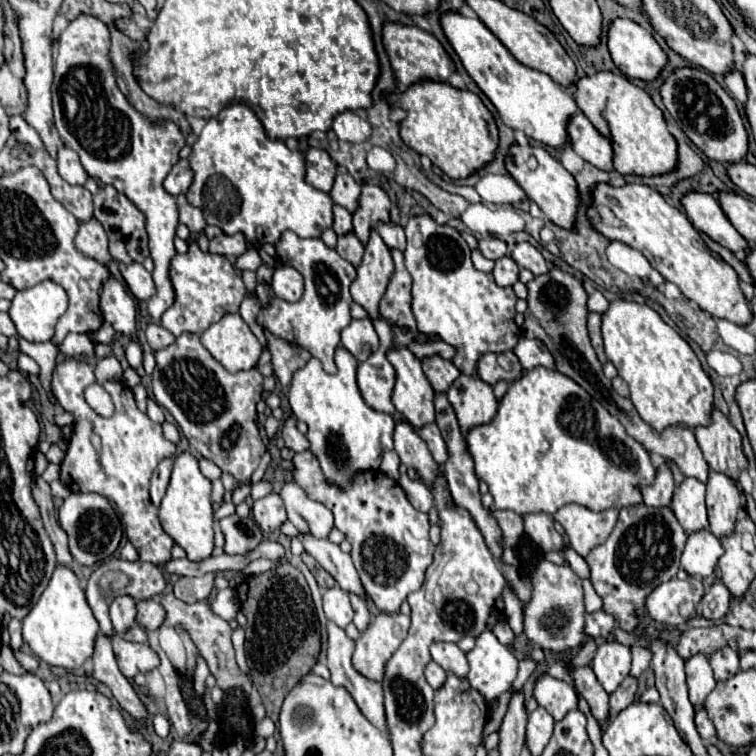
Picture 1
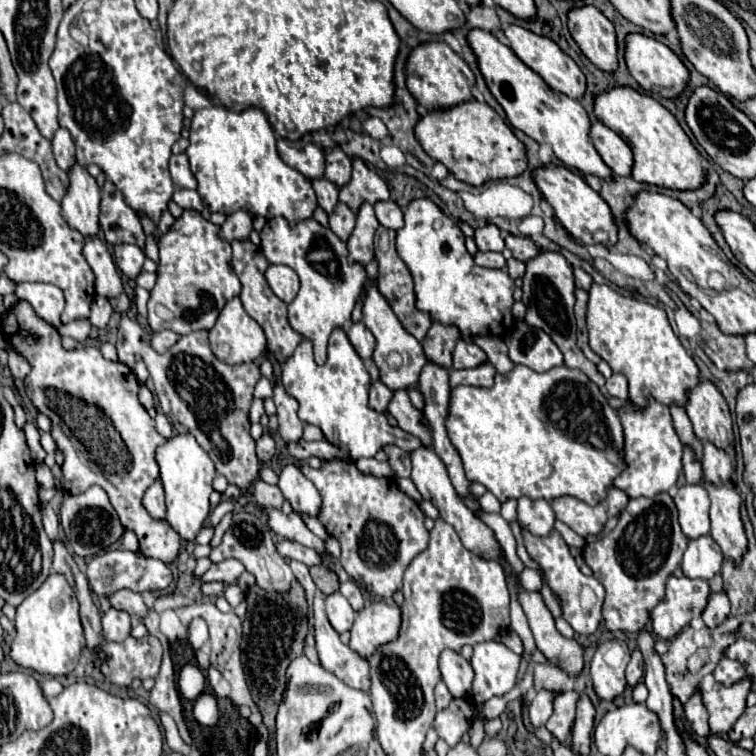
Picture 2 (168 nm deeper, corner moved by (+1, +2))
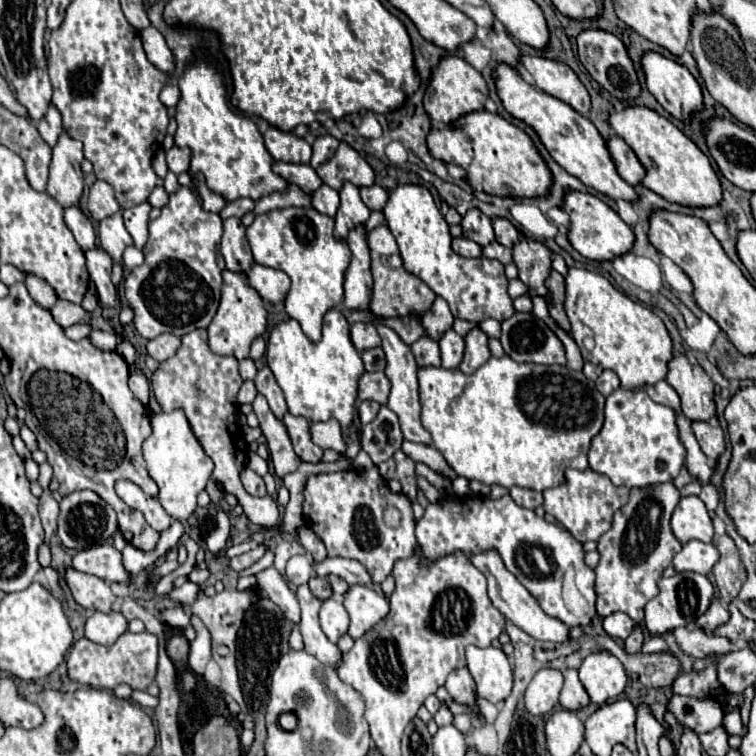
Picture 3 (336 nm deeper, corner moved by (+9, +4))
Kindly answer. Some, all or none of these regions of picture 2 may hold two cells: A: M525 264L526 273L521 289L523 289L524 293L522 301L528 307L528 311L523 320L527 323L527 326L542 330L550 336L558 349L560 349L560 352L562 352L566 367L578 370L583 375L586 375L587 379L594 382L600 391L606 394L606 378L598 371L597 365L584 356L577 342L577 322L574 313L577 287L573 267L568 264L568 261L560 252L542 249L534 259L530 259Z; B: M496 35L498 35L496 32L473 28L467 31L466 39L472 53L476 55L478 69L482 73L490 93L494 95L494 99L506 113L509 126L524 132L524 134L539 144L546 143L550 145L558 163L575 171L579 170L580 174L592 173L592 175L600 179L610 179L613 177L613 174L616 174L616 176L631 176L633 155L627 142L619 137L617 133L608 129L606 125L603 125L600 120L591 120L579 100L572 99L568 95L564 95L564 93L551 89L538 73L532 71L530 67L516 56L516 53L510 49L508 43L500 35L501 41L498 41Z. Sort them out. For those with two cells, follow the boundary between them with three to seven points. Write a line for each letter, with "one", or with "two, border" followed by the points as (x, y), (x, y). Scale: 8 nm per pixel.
A: one
B: two, border (591, 120), (588, 129), (589, 141), (601, 160), (613, 173)

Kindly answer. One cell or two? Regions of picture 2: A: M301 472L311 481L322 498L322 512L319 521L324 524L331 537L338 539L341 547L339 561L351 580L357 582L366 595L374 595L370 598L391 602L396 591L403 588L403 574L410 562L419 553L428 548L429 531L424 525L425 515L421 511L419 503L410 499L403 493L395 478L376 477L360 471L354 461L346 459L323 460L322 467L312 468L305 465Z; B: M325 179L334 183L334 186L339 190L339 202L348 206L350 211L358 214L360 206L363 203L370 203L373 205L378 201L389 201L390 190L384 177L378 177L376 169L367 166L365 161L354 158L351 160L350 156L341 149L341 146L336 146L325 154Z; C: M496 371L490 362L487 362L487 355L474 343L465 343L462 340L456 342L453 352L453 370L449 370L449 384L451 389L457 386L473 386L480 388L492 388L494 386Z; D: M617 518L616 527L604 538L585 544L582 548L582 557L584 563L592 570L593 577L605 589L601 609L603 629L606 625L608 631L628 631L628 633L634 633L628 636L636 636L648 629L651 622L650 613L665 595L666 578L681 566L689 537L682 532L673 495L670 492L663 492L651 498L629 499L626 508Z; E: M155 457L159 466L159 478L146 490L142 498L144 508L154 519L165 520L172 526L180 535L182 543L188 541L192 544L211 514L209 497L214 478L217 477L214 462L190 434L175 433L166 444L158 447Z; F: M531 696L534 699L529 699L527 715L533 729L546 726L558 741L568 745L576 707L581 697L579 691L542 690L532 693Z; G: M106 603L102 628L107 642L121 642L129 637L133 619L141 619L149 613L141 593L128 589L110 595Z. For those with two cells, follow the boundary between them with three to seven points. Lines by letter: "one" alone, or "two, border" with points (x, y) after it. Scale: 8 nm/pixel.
A: one
B: two, border (353, 160), (349, 180), (338, 189)
C: two, border (487, 362), (470, 368), (453, 370)
D: one
E: two, border (159, 477), (159, 481), (164, 489), (165, 519)
F: two, border (555, 692), (552, 699), (551, 715), (544, 723), (545, 725)
G: two, border (108, 606), (125, 610), (132, 619)

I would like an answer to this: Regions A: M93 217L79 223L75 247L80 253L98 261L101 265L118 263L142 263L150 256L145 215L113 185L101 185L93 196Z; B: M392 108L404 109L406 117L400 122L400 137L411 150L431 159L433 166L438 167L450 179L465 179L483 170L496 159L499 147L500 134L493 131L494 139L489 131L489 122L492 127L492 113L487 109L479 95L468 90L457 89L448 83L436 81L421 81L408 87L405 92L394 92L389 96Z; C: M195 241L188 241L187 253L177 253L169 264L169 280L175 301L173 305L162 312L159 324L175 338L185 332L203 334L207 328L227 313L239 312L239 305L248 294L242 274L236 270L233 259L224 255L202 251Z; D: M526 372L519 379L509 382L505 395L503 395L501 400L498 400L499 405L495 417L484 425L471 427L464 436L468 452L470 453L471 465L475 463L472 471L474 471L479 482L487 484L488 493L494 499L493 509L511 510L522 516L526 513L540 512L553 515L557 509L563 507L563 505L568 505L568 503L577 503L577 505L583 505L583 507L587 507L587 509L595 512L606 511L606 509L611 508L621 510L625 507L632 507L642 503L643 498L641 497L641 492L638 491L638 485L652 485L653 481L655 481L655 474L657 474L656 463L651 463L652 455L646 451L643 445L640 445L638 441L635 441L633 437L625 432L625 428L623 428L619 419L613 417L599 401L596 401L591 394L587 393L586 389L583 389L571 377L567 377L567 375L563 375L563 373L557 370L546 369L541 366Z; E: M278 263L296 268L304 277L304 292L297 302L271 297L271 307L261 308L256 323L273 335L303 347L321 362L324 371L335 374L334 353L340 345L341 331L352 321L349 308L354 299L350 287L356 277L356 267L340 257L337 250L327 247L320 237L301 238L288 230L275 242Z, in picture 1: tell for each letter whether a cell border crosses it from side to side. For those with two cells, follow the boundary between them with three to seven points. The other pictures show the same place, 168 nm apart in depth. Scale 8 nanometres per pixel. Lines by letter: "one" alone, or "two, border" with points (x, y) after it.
A: two, border (94, 216), (106, 234), (108, 253), (113, 261)
B: one
C: one
D: one
E: one

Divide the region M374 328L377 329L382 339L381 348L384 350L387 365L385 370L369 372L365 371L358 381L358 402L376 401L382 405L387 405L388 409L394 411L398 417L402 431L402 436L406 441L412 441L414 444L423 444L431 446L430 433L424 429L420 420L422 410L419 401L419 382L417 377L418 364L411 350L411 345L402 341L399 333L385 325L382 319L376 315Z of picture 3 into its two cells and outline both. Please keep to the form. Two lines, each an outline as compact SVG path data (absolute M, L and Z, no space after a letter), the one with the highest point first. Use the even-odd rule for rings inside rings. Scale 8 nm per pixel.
M376 315L374 321L374 328L377 329L380 338L382 339L381 348L384 350L387 365L385 367L385 374L390 380L390 393L387 398L388 409L394 411L398 417L399 424L402 431L402 436L406 441L412 441L414 444L423 444L431 446L430 433L424 429L422 421L420 420L420 412L422 410L419 401L419 382L417 377L418 364L411 350L411 345L402 341L399 333L391 329L390 326L385 325L382 319Z
M385 370L369 372L365 371L358 381L358 402L376 401L382 405L387 405L391 385L386 377Z

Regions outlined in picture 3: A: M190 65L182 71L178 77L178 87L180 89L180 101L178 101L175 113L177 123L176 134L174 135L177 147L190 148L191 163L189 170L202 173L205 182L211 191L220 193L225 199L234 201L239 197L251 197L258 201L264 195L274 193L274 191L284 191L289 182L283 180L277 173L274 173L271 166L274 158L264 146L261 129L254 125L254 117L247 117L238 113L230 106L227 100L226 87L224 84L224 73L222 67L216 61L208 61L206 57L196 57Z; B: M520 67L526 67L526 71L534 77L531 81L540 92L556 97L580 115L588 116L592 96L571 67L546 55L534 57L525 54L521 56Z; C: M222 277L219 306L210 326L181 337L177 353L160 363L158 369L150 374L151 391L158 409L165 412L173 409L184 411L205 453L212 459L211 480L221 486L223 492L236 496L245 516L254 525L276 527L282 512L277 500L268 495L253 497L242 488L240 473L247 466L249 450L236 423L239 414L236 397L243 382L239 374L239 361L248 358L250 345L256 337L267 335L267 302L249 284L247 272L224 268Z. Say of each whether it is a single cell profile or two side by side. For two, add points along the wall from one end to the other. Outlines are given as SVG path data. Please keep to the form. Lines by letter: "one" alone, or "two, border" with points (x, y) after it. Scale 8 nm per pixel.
A: one
B: one
C: two, border (207, 329), (208, 345), (214, 352), (222, 355), (231, 355), (239, 360)

